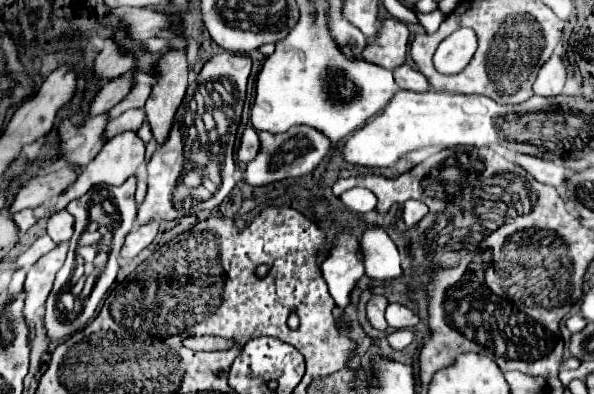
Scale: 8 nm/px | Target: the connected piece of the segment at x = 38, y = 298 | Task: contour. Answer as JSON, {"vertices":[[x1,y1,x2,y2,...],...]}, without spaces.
{"vertices":[[57,245,53,251,49,251,45,257,41,257,27,273,23,319,29,325,29,341,33,341,33,337,35,337,37,321,43,320,43,315,40,314,41,309,53,287,55,273,63,267,65,255,67,255,67,245]]}

